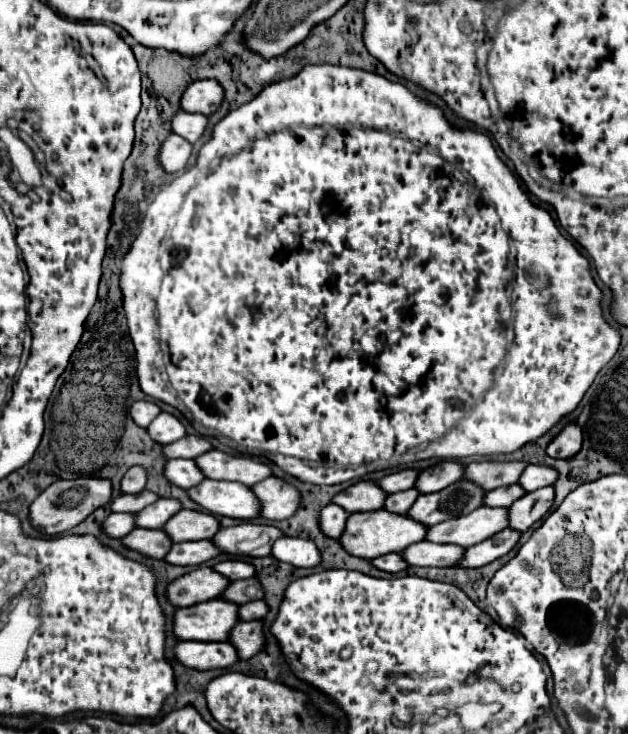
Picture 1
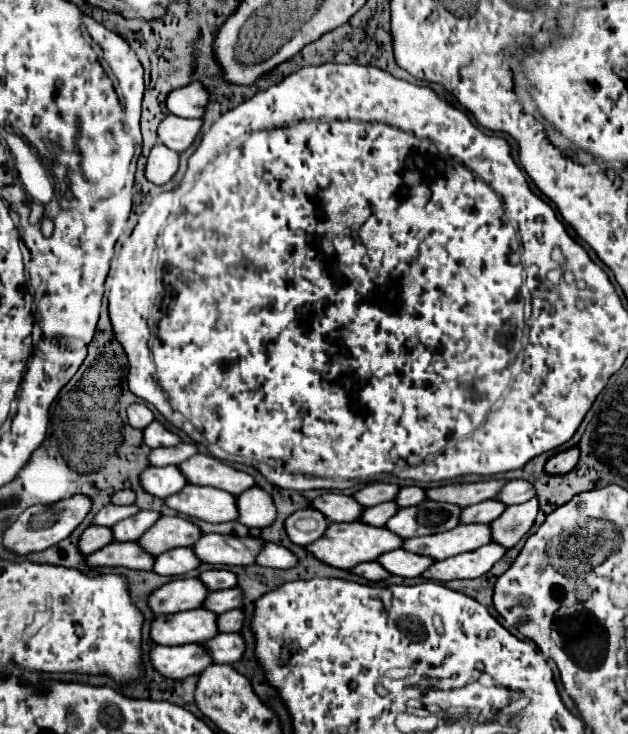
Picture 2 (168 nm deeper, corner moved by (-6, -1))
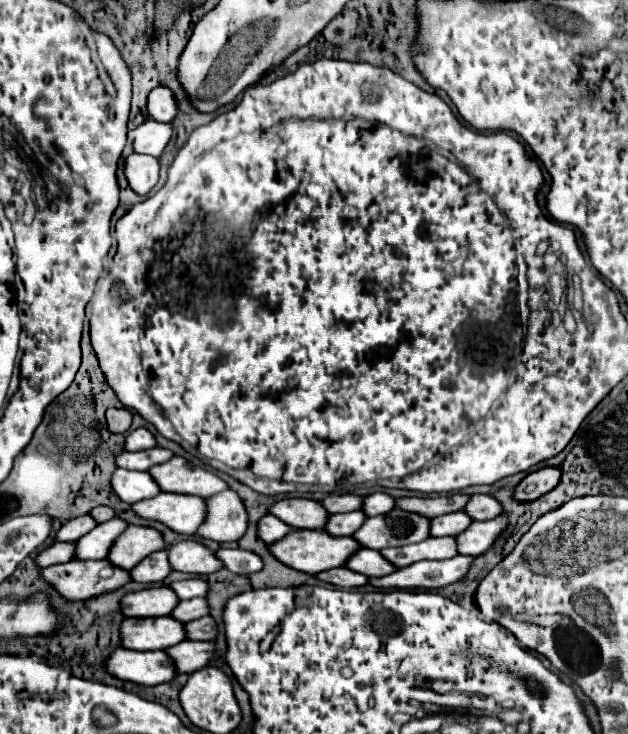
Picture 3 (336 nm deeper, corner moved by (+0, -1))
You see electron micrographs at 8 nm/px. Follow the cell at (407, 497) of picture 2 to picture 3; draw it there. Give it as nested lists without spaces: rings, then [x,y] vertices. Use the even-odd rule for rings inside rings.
[[[375,492],[375,494],[369,494],[363,498],[363,506],[361,510],[365,512],[365,516],[379,516],[379,514],[385,514],[389,510],[393,510],[395,506],[395,500],[383,492]]]

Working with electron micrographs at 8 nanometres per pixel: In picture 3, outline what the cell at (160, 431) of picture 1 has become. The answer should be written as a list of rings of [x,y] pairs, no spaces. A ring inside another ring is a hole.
[[[137,428],[135,432],[129,432],[129,436],[125,438],[125,450],[127,452],[137,452],[137,450],[149,450],[155,448],[155,438],[149,430],[145,428]]]

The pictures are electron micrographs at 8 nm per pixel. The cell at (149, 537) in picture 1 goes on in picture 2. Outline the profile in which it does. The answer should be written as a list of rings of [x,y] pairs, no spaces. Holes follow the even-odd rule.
[[[111,542],[105,548],[93,552],[87,562],[91,566],[123,566],[131,570],[153,570],[155,556],[145,552],[137,542]]]

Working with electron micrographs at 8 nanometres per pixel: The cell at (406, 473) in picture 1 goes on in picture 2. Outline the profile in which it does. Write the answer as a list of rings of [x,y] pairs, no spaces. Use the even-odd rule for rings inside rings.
[[[375,482],[375,484],[367,484],[365,488],[361,488],[355,494],[355,500],[359,500],[359,504],[363,504],[365,508],[371,508],[371,506],[377,506],[377,504],[383,504],[383,502],[389,502],[389,500],[395,500],[397,492],[399,492],[399,486],[397,484]]]

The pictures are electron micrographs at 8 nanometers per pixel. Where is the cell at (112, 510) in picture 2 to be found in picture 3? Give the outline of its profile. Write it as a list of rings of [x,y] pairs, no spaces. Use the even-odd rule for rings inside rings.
[[[79,516],[75,520],[69,520],[67,524],[63,524],[57,534],[55,534],[55,542],[75,542],[81,536],[85,536],[87,532],[91,532],[91,528],[95,528],[95,520],[91,520],[91,516]]]

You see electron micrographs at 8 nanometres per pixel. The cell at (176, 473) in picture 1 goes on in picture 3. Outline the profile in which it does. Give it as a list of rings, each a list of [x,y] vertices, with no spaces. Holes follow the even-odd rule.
[[[117,468],[113,472],[111,488],[127,504],[135,504],[143,498],[151,498],[159,494],[159,488],[155,488],[155,480],[151,480],[147,472],[133,472],[123,468]]]

